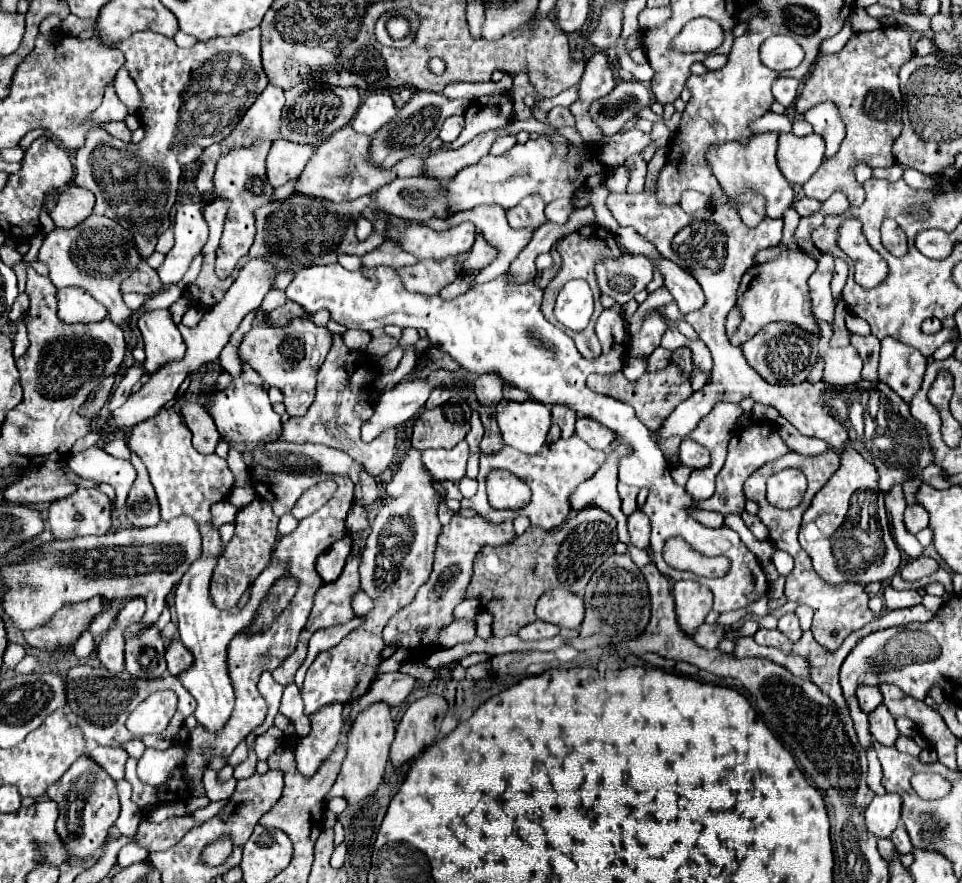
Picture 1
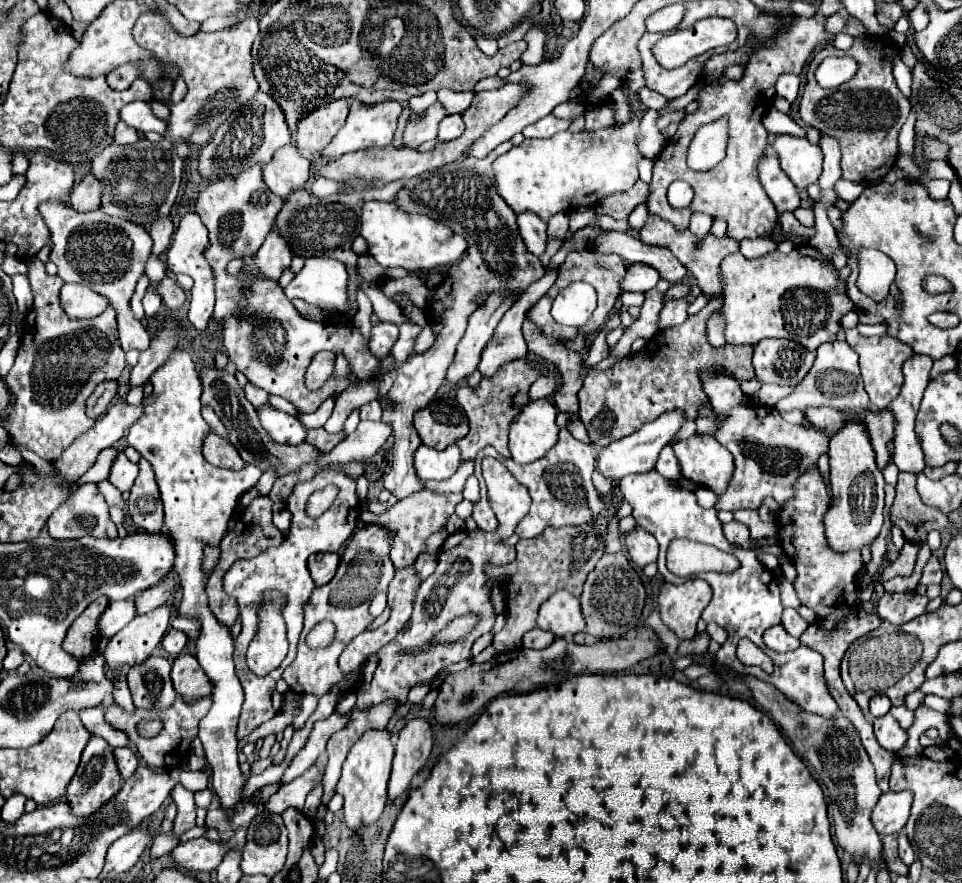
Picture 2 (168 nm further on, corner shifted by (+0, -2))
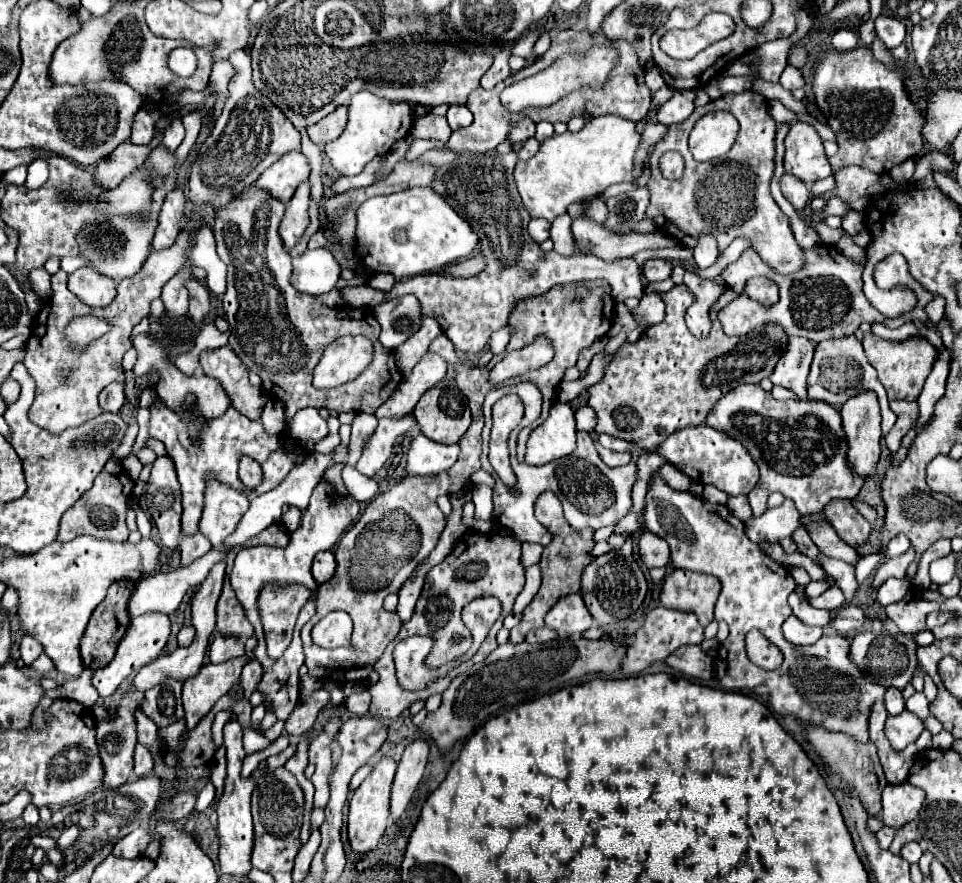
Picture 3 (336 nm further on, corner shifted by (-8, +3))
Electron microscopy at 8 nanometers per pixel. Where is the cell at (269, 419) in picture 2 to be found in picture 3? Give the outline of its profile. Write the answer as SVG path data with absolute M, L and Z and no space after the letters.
M305 407L297 411L289 425L289 435L291 439L311 439L319 441L329 433L327 421L319 415L319 409L315 407Z

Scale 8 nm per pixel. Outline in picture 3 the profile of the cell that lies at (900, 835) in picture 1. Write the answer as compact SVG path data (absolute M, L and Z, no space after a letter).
M911 841L911 843L907 843L905 847L901 847L901 857L903 857L905 861L909 861L909 863L917 863L919 857L921 857L921 847L919 847L919 843L917 843L917 841Z

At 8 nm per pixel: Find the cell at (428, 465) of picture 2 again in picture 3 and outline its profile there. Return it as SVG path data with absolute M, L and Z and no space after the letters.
M417 435L407 453L407 471L413 475L435 475L453 467L459 457L459 445L443 445Z

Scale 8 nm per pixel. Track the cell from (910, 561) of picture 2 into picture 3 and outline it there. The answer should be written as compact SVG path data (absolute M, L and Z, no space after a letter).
M909 549L909 551L905 551L905 553L899 555L899 557L893 557L893 559L883 561L883 565L879 565L879 569L877 569L877 573L875 573L873 587L879 589L889 577L905 577L907 567L909 567L909 563L913 561L913 557L915 557L915 551Z

